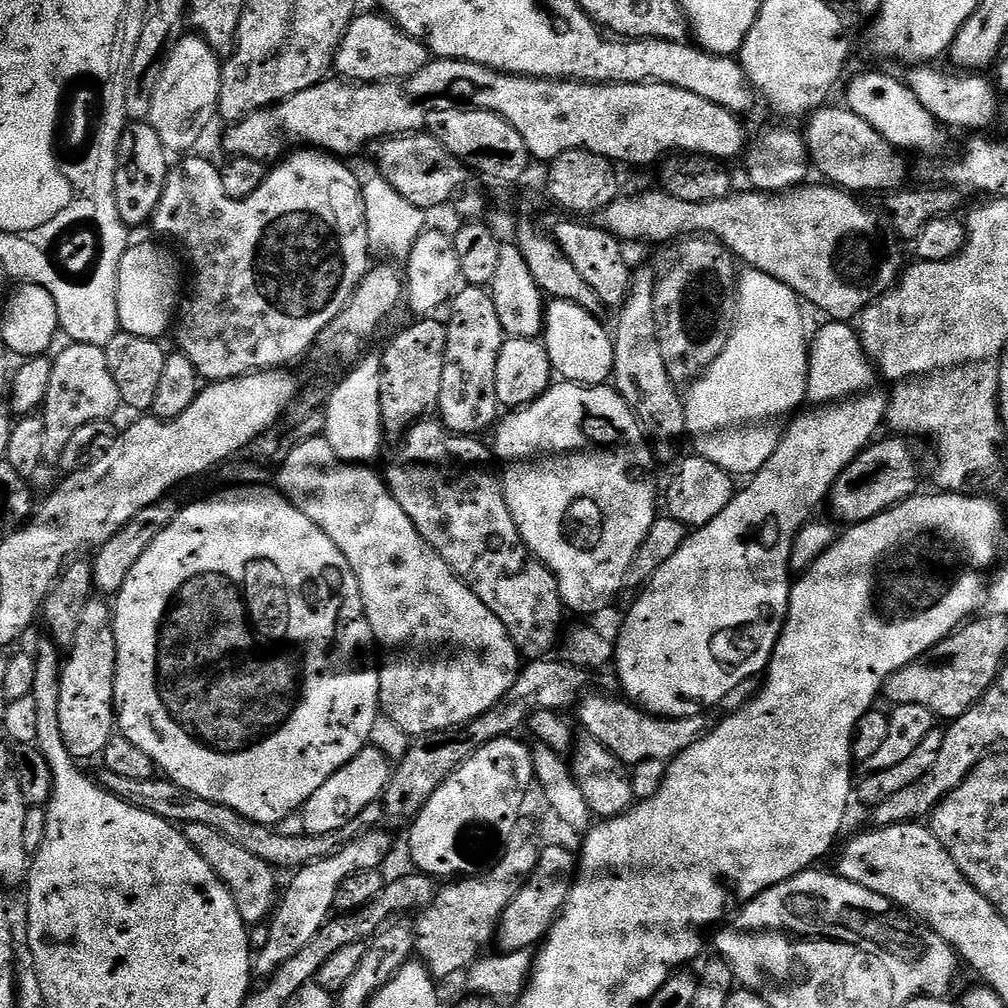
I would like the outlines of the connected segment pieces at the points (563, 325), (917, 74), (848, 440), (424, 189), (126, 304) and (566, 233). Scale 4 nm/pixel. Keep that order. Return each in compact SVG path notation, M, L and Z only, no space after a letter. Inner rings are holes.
M552 300L545 307L542 343L552 363L552 371L557 377L585 386L603 385L611 377L614 340L609 329L607 332L600 322L600 316L591 316L574 302Z
M912 66L907 69L908 89L930 110L941 125L952 128L969 128L969 133L980 134L996 120L1000 112L1001 97L991 79L984 74L961 74L959 71L943 72L940 66ZM949 124L949 125L948 125Z
M824 322L816 332L816 337L811 337L808 345L808 394L806 397L806 407L797 411L791 417L792 425L783 429L780 437L780 444L770 454L766 463L747 481L744 489L737 491L732 497L730 506L714 518L706 526L695 529L684 539L682 546L678 546L678 554L670 558L653 575L652 579L644 585L640 596L632 604L632 609L628 612L628 617L624 620L624 625L620 628L620 637L614 640L614 665L616 664L616 676L620 679L620 684L624 687L623 695L637 708L651 712L653 716L671 716L679 718L682 716L698 716L707 713L707 708L712 708L715 704L720 704L739 684L747 682L751 676L759 677L767 669L770 658L774 654L776 644L780 640L780 635L784 629L784 623L788 617L788 595L792 592L790 569L792 566L792 544L800 529L813 519L812 511L819 504L823 505L828 498L829 490L834 486L834 482L850 466L850 462L856 460L856 455L863 452L869 444L877 439L880 424L885 423L888 414L888 392L882 383L882 377L872 365L868 355L862 350L860 335L856 333L855 327L848 322Z
M401 134L399 136L390 136L387 137L379 143L375 145L374 151L376 151L376 164L380 167L378 170L379 175L384 178L386 182L390 184L402 196L402 198L406 198L406 201L412 203L414 206L421 208L423 210L430 210L430 208L440 208L444 203L447 202L448 199L451 201L453 197L457 195L465 187L463 185L467 182L468 176L470 177L469 169L460 161L458 158L454 158L450 153L443 148L443 146L437 142L433 136L429 136L427 134Z
M150 242L129 245L119 263L116 297L120 328L123 331L139 337L161 339L162 334L171 329L174 311L180 300L178 270L173 256Z
M572 222L576 224L560 224L554 231L556 244L566 258L574 265L574 270L586 278L586 286L598 294L600 301L609 309L619 309L628 290L632 287L633 269L628 269L628 260L624 257L621 241L617 240L607 228L588 224L592 222Z

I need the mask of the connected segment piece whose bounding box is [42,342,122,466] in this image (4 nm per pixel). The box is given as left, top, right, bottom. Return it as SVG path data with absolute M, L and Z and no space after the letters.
M89 344L67 345L52 360L50 370L50 387L46 389L46 398L42 415L45 432L42 433L42 454L44 464L55 465L60 459L66 442L70 442L74 430L86 426L86 422L95 420L112 420L116 411L121 411L122 405L118 386L114 378L110 378L110 370L106 366L106 354L103 348Z

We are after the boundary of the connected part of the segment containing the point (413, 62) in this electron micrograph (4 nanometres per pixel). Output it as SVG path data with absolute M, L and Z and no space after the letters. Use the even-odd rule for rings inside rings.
M375 15L353 16L336 51L335 75L353 84L376 84L379 80L405 80L418 74L418 70L425 68L430 59L427 44L407 36L387 16Z

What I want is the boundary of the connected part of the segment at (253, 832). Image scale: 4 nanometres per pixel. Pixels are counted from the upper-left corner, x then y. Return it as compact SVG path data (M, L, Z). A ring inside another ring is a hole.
M101 771L98 776L98 783L105 788L114 798L134 806L138 810L146 810L146 814L154 814L158 818L168 820L177 826L199 822L202 826L210 826L210 830L218 830L222 838L230 838L242 850L254 854L254 858L262 858L262 862L271 864L277 870L295 870L304 868L307 864L321 860L322 858L340 851L349 844L351 840L357 840L360 835L369 830L376 830L381 827L384 820L384 812L380 806L373 806L362 810L362 814L354 817L346 826L334 830L330 834L299 834L300 836L287 836L275 827L267 824L259 824L242 814L238 810L230 810L230 806L222 806L218 802L210 802L206 798L198 798L198 794L190 794L182 786L178 786L173 780L167 778L122 778L119 774L110 774Z

